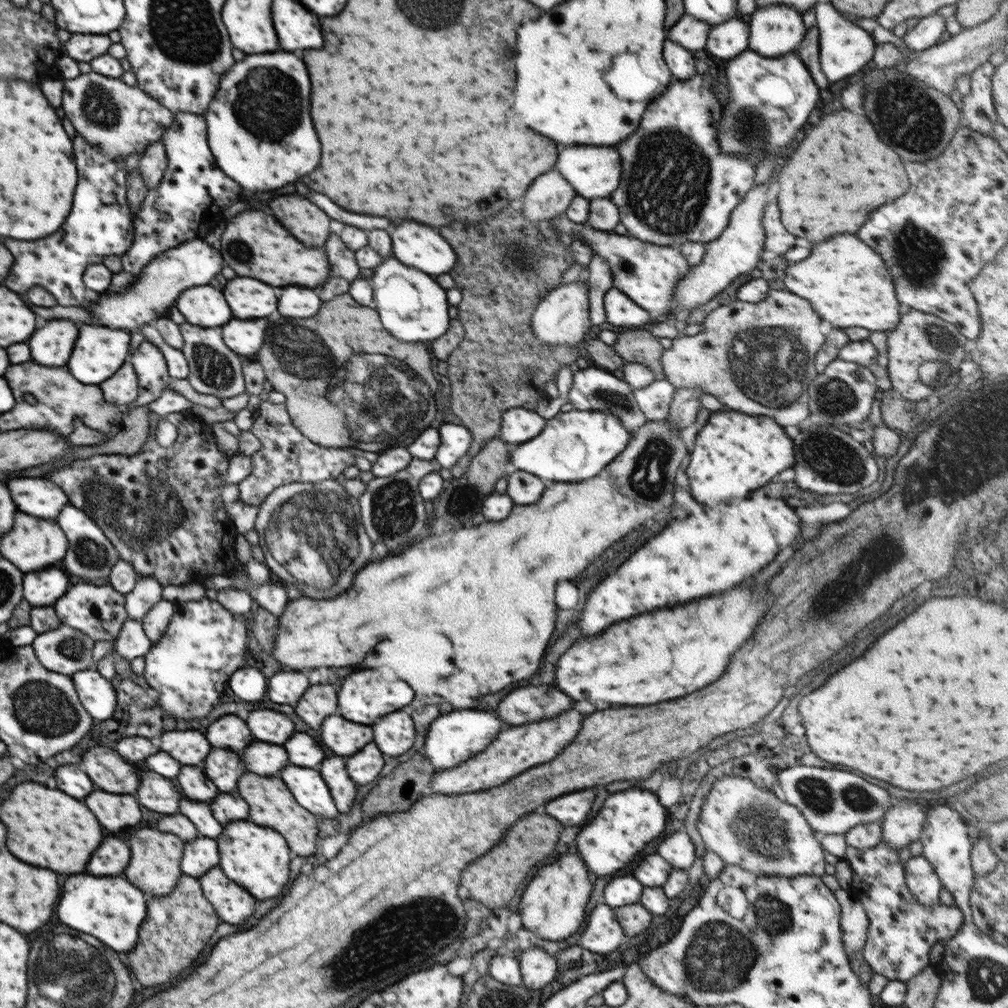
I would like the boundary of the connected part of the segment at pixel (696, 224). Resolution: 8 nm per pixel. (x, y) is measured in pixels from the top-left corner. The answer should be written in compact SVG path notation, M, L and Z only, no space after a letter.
M694 73L690 78L686 80L673 79L667 86L667 89L656 98L653 98L648 103L648 108L640 120L640 128L628 136L624 142L619 142L614 148L618 150L620 154L621 167L623 168L620 175L620 186L610 194L609 199L617 206L619 210L620 223L622 223L629 232L630 235L637 239L648 241L657 245L668 245L678 248L685 242L695 243L707 243L711 240L716 240L722 234L724 228L729 223L731 212L736 208L736 205L744 198L755 185L755 166L753 160L750 158L744 158L744 156L738 156L738 154L724 154L718 146L718 125L720 125L720 118L723 116L723 105L718 101L716 97L717 87L724 90L722 84L718 82L715 76L702 75Z

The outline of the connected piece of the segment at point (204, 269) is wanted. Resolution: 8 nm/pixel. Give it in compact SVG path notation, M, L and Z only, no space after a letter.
M194 239L182 243L158 255L139 274L139 278L123 292L101 293L104 296L95 301L98 304L92 310L92 314L100 326L130 332L136 331L137 328L153 324L156 319L166 316L183 290L193 286L208 285L208 282L222 270L222 266L224 266L224 262L222 262L220 252L216 252L216 249L204 239Z

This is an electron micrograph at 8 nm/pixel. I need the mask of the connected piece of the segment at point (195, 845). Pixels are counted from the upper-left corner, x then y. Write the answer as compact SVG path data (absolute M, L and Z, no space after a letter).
M198 838L187 842L182 858L182 872L184 875L196 878L206 874L212 866L218 866L218 846L216 840Z

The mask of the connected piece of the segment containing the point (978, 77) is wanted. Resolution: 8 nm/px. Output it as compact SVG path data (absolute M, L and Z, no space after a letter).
M988 61L981 64L976 70L970 74L971 91L968 96L963 97L962 116L963 124L968 128L980 132L980 134L994 138L994 125L998 123L998 118L995 113L993 105L993 98L991 95L991 86L993 74L995 71L993 61Z

